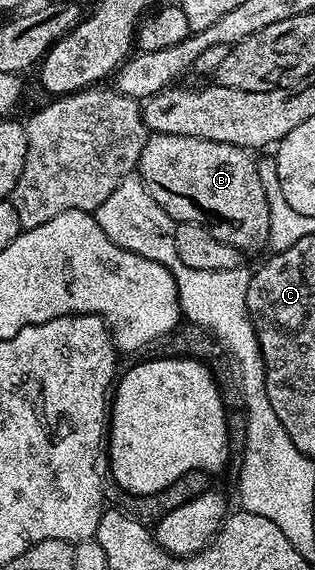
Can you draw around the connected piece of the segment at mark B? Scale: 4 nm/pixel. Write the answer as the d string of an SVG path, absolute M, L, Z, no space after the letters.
M153 134L143 146L136 171L147 186L151 198L171 219L182 224L204 224L212 236L227 246L235 246L242 254L257 252L268 245L268 200L260 182L258 161L244 148L227 142L211 142L207 138L191 138L179 134Z

